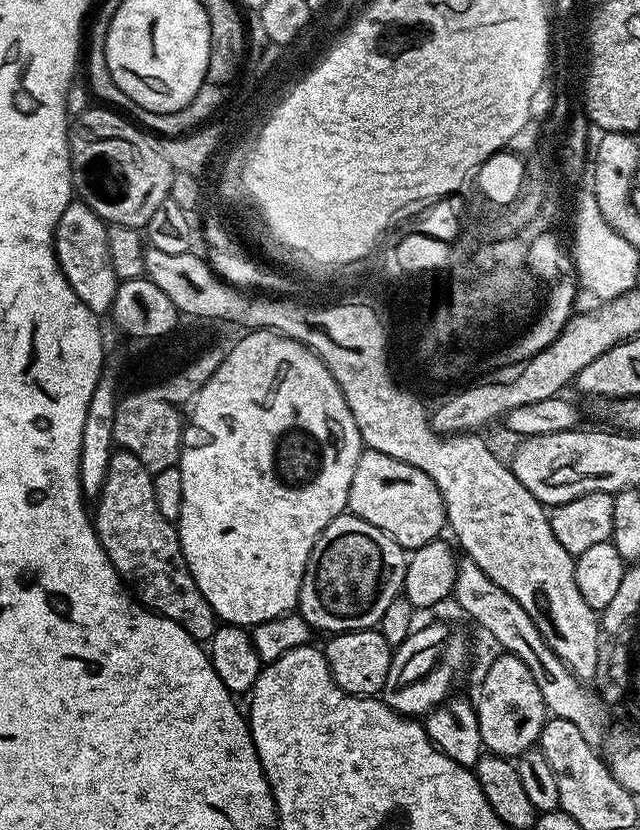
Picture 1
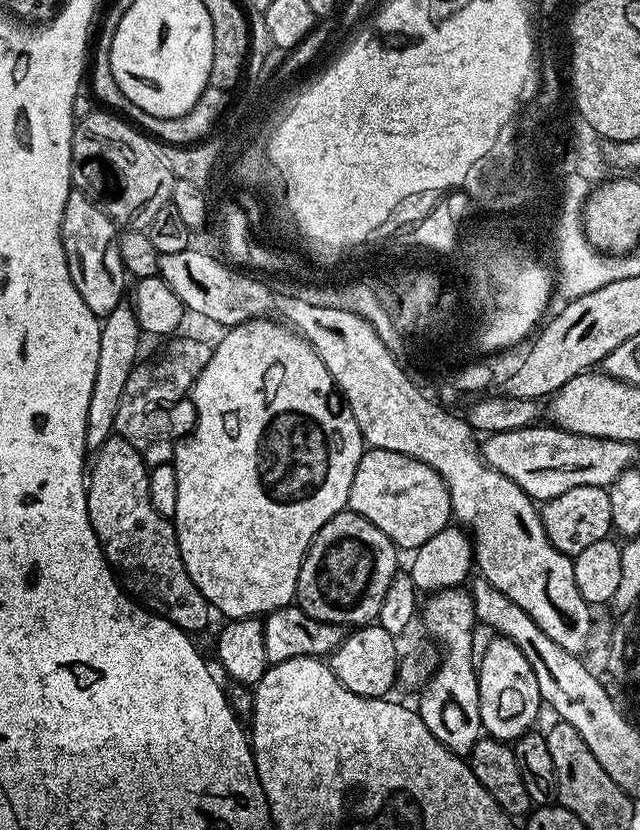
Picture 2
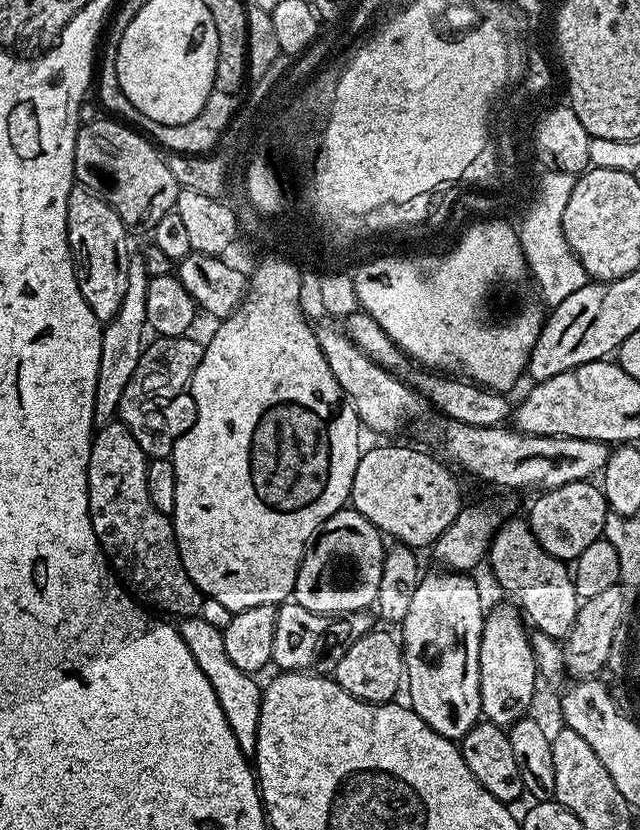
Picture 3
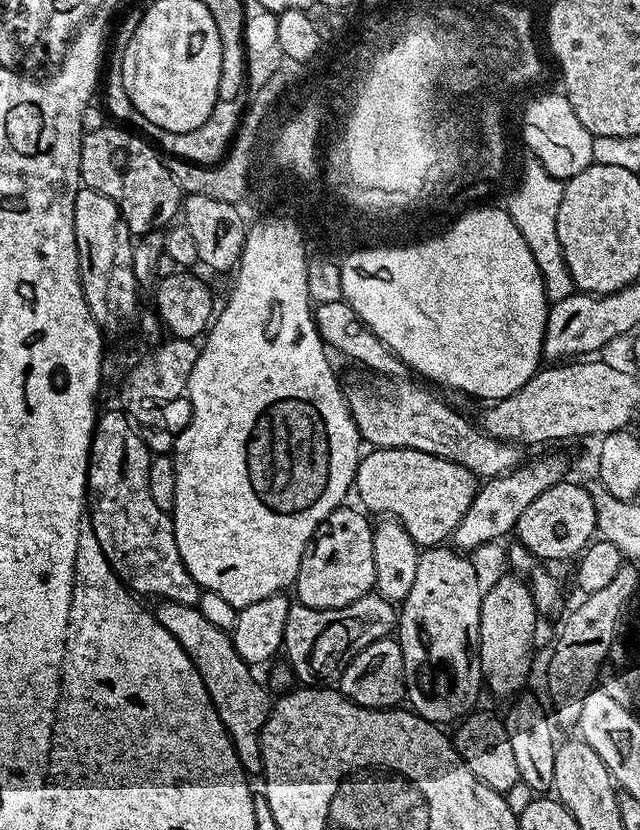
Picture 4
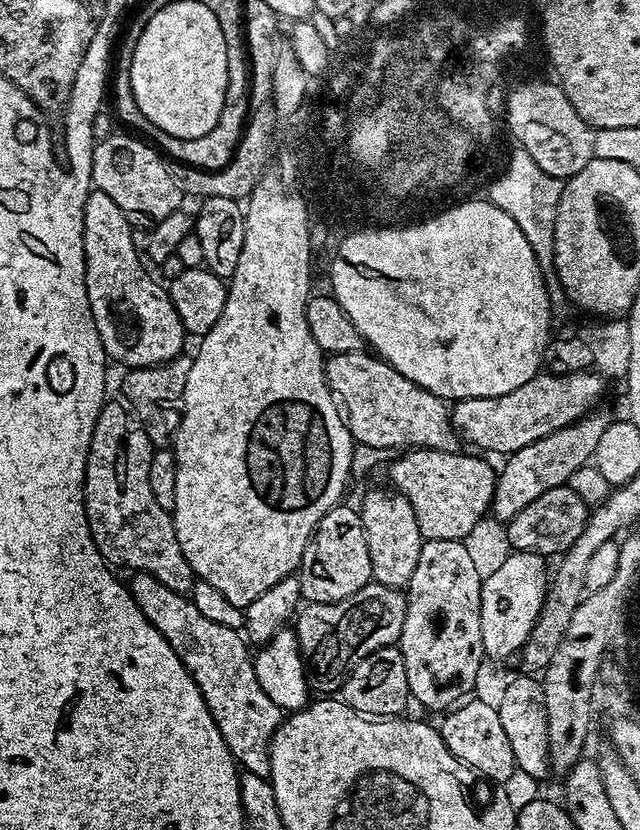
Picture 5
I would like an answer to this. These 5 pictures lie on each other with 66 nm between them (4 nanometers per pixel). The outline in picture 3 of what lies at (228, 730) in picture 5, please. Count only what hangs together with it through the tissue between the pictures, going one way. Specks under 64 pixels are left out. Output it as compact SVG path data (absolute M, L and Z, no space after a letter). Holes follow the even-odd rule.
M203 615L185 616L179 621L180 637L186 642L190 654L194 654L194 662L202 674L206 674L206 682L214 686L214 694L218 694L218 706L222 706L222 714L226 714L226 722L230 722L230 730L234 730L234 738L238 738L238 746L245 756L256 755L256 735L258 734L258 718L260 717L261 685L255 684L249 673L238 670L234 662L226 655L226 642L223 631L215 628Z

